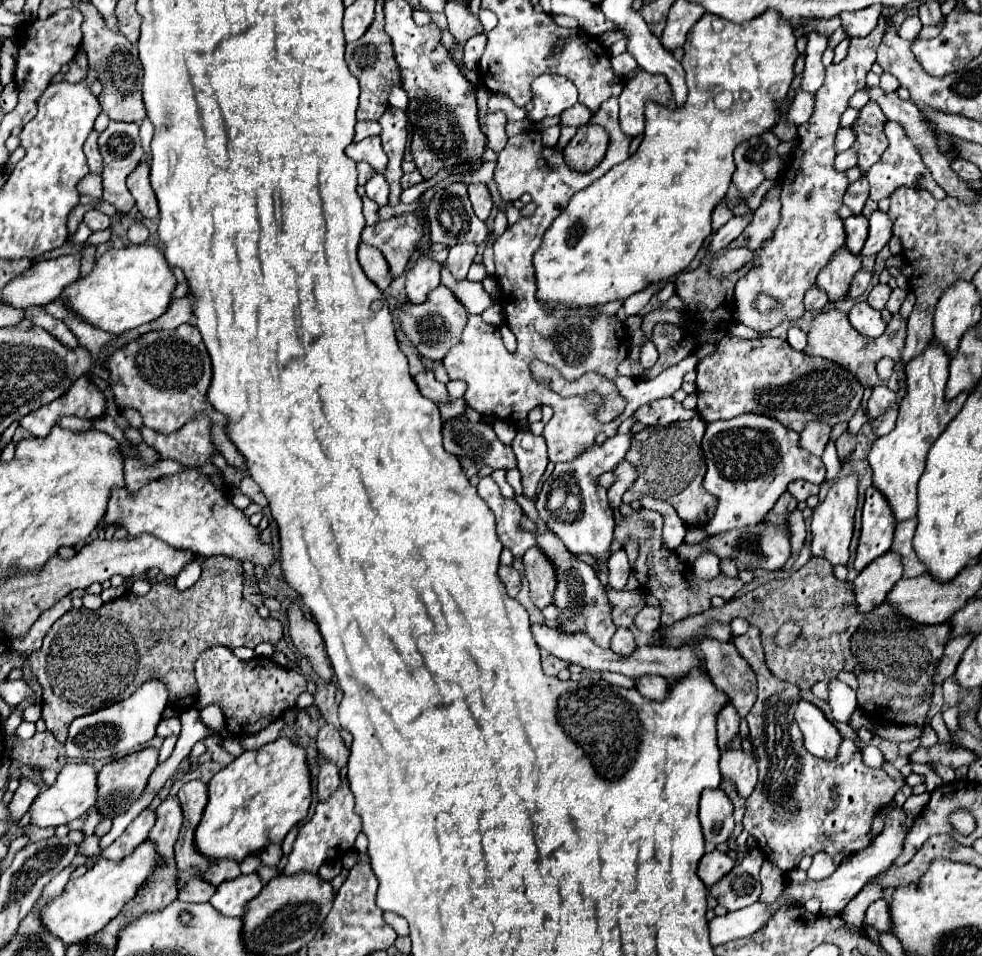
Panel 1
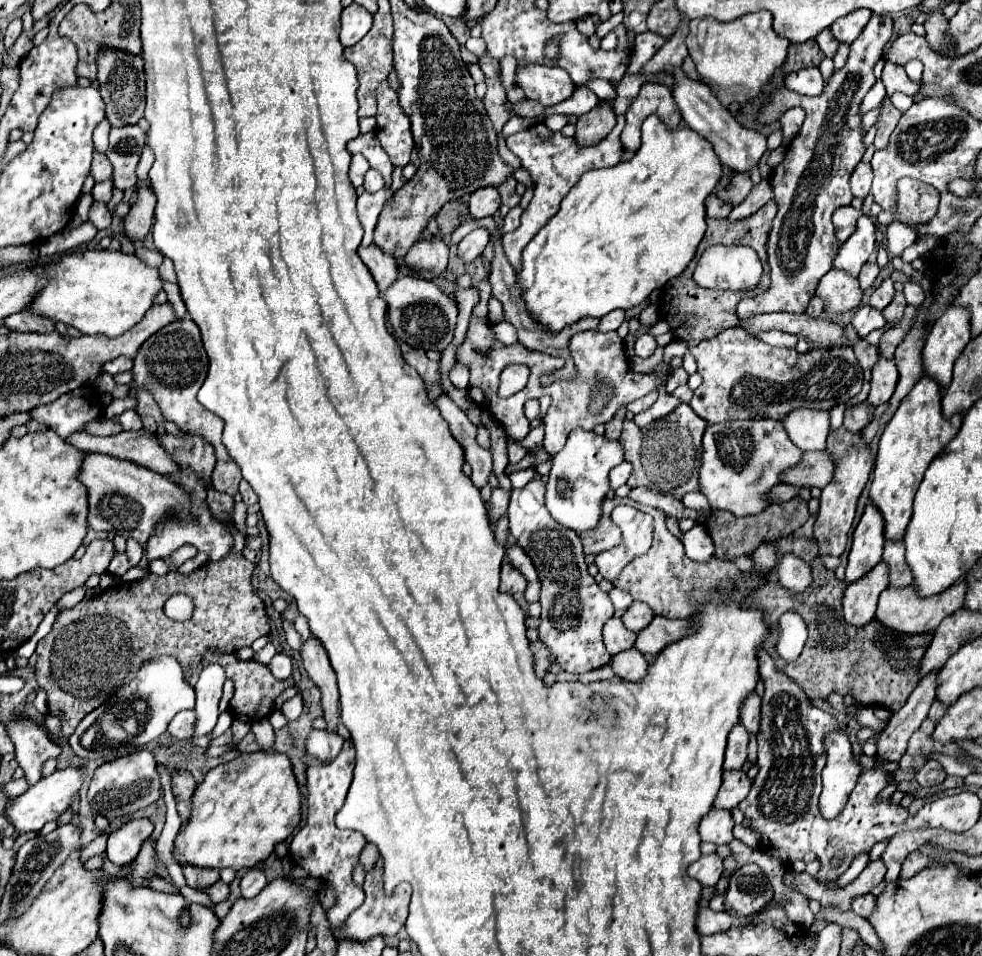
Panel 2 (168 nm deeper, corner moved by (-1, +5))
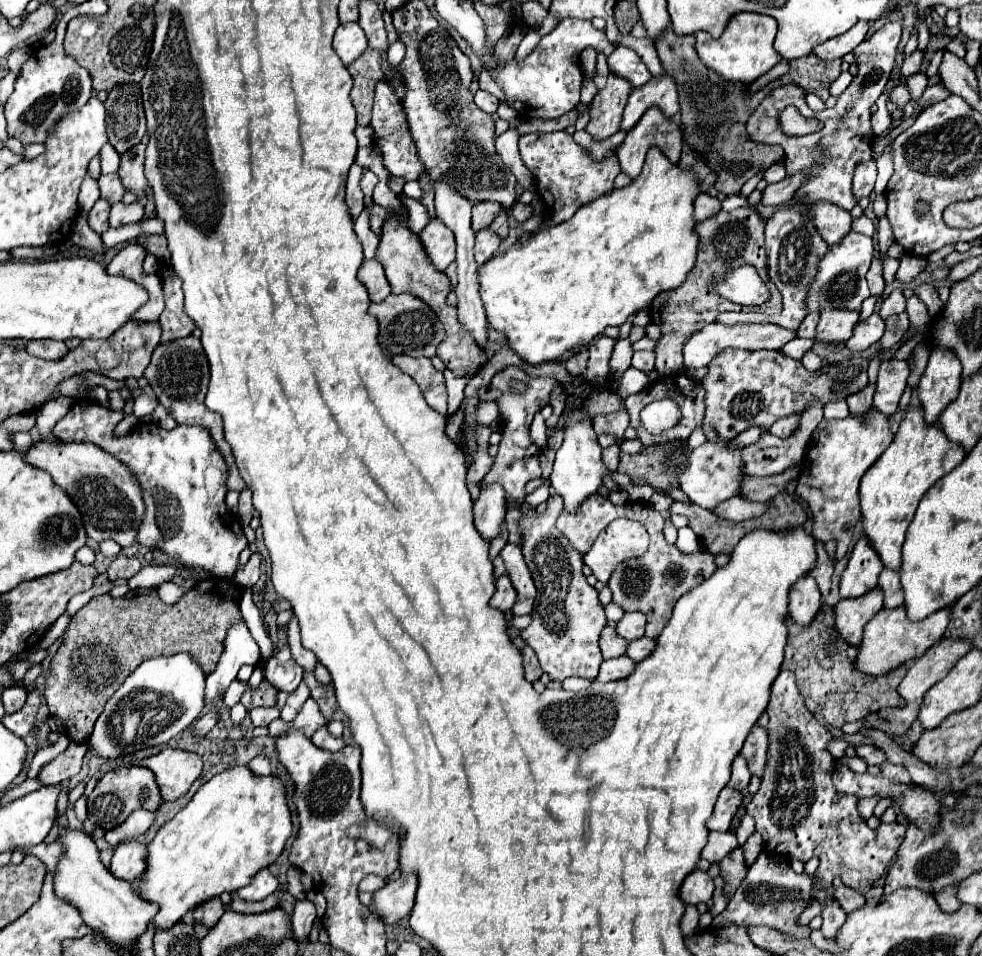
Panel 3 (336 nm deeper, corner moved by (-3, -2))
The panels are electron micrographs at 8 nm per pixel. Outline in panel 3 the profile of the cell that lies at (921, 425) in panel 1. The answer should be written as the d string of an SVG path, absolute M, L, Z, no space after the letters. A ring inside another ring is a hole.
M908 408L900 428L886 448L886 452L868 468L860 480L860 510L862 510L862 534L868 538L884 568L898 570L902 564L902 544L906 528L910 526L920 498L942 476L952 472L966 452L960 444L950 442L936 426L928 426L922 418L922 408Z

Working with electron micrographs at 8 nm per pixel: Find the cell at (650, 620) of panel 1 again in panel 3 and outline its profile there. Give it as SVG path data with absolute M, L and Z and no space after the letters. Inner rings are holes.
M626 612L622 620L618 620L616 624L616 632L630 642L644 636L644 626L646 626L646 616L642 612Z

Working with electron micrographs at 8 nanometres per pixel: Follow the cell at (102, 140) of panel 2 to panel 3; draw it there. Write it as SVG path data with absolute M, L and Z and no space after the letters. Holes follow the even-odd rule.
M106 144L102 150L100 150L100 158L102 158L102 174L114 174L118 172L118 164L120 164L120 154L110 146Z

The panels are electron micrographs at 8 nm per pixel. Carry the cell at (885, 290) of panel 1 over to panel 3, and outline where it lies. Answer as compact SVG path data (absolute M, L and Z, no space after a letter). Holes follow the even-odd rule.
M892 290L892 294L882 302L880 316L888 318L892 314L900 314L906 310L906 298L902 296L902 290Z

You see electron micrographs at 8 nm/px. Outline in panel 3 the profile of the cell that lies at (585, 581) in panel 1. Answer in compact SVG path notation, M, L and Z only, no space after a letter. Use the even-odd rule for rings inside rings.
M550 496L548 498L548 508L544 514L538 514L534 508L522 516L520 526L522 526L522 534L524 534L524 544L522 544L522 552L524 552L524 560L532 572L534 578L534 586L538 590L536 600L534 600L534 610L532 610L532 622L528 628L524 628L520 632L520 636L524 638L524 642L536 652L540 668L552 678L562 682L568 676L580 676L580 678L588 678L594 680L598 676L598 668L602 664L602 654L598 648L598 640L600 640L600 632L606 626L606 616L604 616L604 606L598 600L598 592L596 588L592 588L584 574L582 574L582 554L576 552L572 548L572 544L568 542L566 536L562 536L556 530L556 518L562 512L562 500L560 496Z

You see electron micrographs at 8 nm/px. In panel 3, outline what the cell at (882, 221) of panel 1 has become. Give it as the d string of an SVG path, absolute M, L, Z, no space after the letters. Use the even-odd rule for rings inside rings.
M850 232L848 236L844 236L840 244L828 246L828 252L824 260L820 260L818 272L804 300L808 312L822 312L822 310L832 310L832 308L846 308L846 310L860 312L862 302L870 296L870 290L866 284L866 272L872 262L872 252L874 252L872 238L864 234L856 234L856 232Z

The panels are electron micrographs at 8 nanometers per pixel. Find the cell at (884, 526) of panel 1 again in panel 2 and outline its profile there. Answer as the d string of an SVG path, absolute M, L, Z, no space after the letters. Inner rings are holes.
M868 501L866 511L854 531L854 541L846 567L846 583L858 581L882 559L884 541L886 539L882 537L882 515Z

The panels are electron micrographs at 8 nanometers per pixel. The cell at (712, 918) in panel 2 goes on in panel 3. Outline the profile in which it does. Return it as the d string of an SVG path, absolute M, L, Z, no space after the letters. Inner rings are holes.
M686 906L684 916L680 920L680 930L682 930L684 936L690 936L698 930L698 918L700 918L700 914L698 914L696 906Z

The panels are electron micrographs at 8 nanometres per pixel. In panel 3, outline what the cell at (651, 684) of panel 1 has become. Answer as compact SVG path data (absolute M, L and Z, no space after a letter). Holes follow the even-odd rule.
M620 656L620 658L612 658L612 660L604 660L600 666L600 674L596 680L600 682L610 682L610 680L622 680L626 676L632 674L636 662L630 660L628 656Z

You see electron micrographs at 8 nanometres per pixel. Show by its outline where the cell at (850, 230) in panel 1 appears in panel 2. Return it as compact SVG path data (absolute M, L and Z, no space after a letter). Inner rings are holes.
M840 207L838 211L834 211L834 215L832 215L832 221L834 221L834 227L836 227L836 237L838 237L838 241L842 243L842 241L846 241L852 233L854 233L854 229L856 229L856 221L858 221L858 217L862 215L862 211L856 211L854 207Z

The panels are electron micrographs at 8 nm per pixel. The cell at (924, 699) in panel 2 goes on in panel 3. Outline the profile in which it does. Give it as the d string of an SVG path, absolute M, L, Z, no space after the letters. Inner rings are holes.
M870 744L856 746L856 754L858 754L858 758L866 760L866 764L882 764L886 760L886 754L880 748L874 748Z

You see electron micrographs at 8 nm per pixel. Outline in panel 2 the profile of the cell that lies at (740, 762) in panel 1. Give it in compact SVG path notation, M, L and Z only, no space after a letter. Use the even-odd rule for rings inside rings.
M738 769L734 773L724 771L722 773L722 787L716 795L714 807L720 807L720 809L736 807L748 795L750 785L752 785L752 779L748 777L748 773L744 769Z

